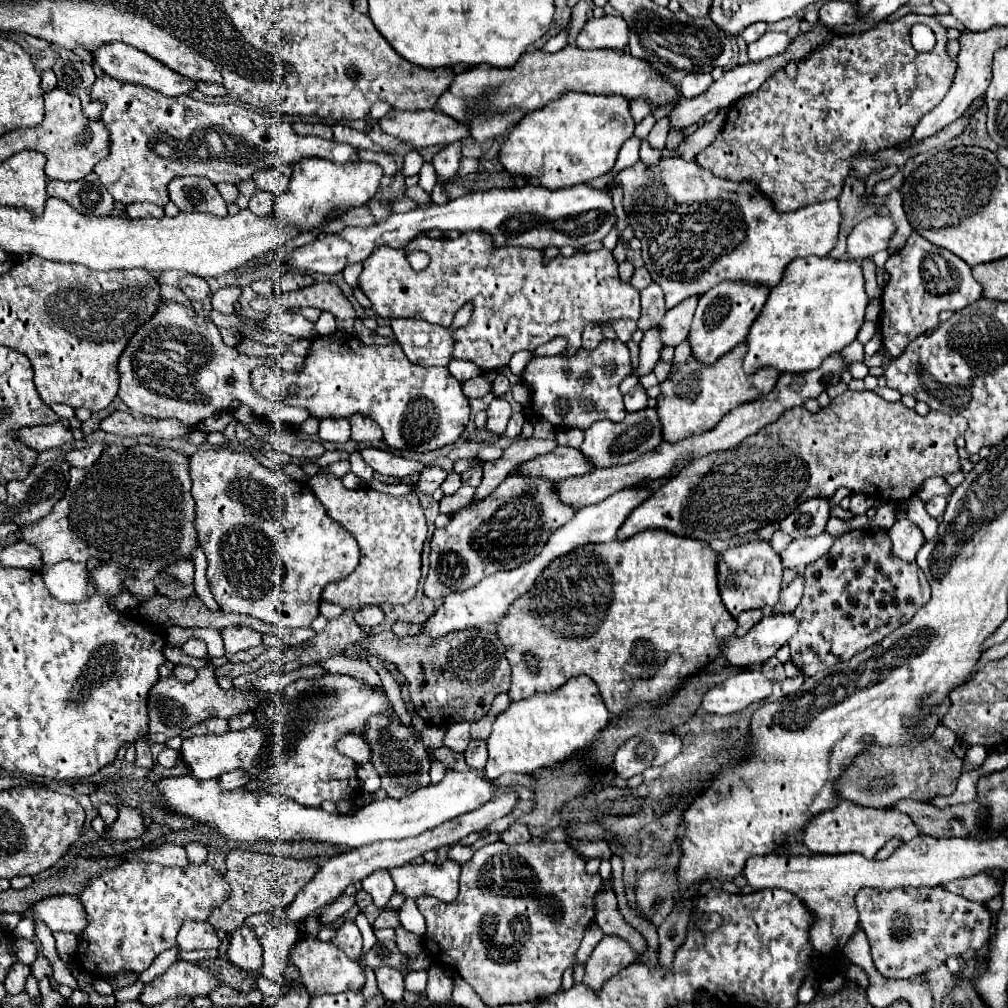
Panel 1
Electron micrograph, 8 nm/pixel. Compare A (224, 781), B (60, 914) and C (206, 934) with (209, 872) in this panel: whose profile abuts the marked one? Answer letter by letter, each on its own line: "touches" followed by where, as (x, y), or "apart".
A: apart
B: touches (83, 912)
C: touches (183, 923)

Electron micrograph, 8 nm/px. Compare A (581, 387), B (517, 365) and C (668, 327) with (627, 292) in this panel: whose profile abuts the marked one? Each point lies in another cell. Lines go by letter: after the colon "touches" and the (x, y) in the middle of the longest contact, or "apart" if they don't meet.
A: touches (573, 352)
B: touches (516, 353)
C: apart

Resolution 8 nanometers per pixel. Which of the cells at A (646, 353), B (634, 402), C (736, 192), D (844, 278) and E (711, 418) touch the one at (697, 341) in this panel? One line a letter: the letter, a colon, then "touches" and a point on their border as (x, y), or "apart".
A: apart
B: apart
C: touches (735, 280)
D: touches (758, 313)
E: touches (719, 358)

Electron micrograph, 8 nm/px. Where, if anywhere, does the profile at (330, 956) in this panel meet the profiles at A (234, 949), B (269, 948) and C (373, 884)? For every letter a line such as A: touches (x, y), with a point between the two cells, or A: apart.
A: apart
B: touches (293, 945)
C: apart

